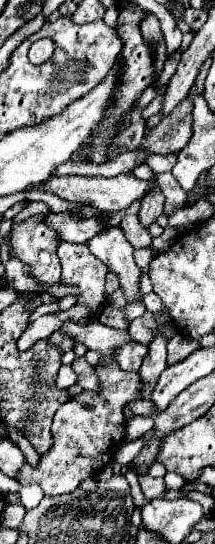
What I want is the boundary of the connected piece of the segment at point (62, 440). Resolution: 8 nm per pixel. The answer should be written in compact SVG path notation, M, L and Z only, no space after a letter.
M65 322L61 332L75 336L89 350L101 352L105 366L95 368L99 382L101 382L101 390L99 392L85 390L83 394L65 402L59 408L59 412L55 412L55 418L53 418L53 426L51 426L53 440L55 440L53 448L41 456L37 468L31 468L29 464L25 464L19 472L19 478L17 478L19 484L41 484L47 496L59 496L59 494L69 494L77 490L81 480L89 478L91 474L95 476L99 470L103 470L113 460L115 452L123 444L125 404L133 398L139 398L139 386L141 386L141 378L137 372L125 372L113 360L115 348L131 340L127 330L115 330L99 322L93 322L93 324Z

